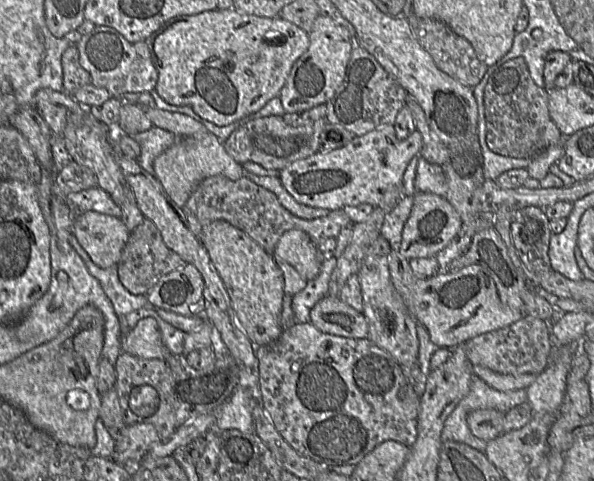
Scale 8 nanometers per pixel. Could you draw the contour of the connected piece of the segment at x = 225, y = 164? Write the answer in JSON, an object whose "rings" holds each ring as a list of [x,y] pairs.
{"rings":[[[211,132],[179,139],[157,156],[153,162],[154,175],[170,199],[182,208],[197,186],[206,178],[222,175],[232,181],[244,177],[244,168],[225,150],[224,144]]]}

